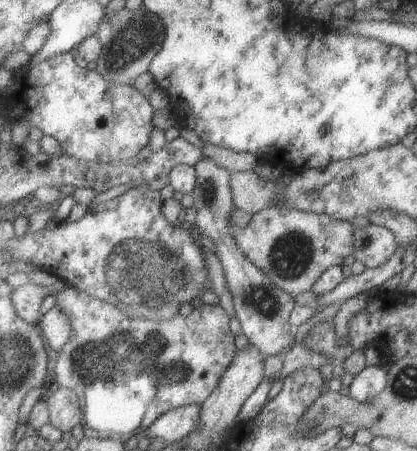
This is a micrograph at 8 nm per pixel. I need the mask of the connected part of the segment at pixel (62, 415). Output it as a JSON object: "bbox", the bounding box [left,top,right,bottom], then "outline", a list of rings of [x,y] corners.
{"bbox":[48,387,83,433],"outline":[[[54,387],[48,394],[51,411],[50,423],[64,433],[71,431],[77,424],[82,425],[83,415],[79,395],[65,387]]]}

